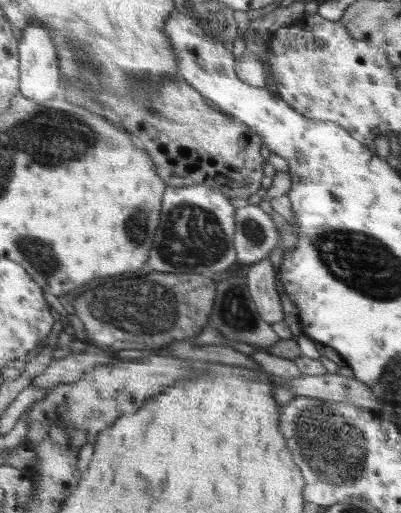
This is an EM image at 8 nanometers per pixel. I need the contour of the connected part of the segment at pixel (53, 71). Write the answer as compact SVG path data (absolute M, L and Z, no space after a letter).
M38 21L28 24L21 30L20 40L20 95L34 103L46 103L46 101L60 95L59 83L61 71L59 68L59 57L54 42L51 40L50 32Z

